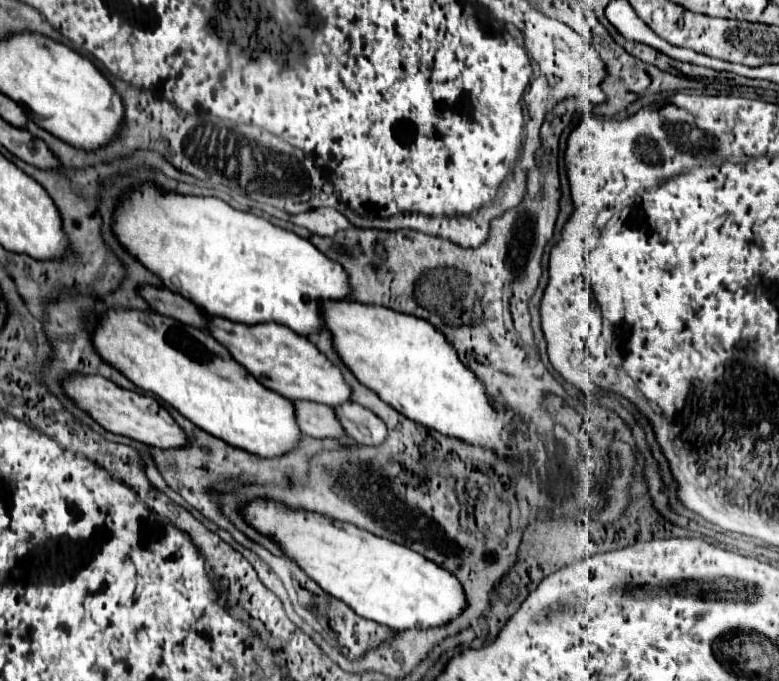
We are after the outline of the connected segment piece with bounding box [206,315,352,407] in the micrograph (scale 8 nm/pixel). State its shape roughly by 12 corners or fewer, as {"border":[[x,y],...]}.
{"border":[[278,323],[206,331],[264,387],[336,407],[338,367]]}

